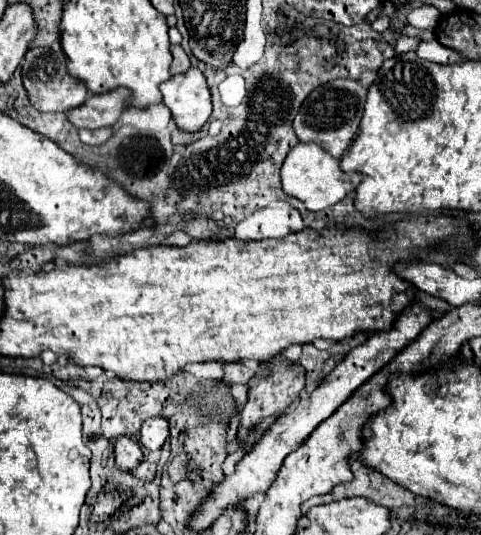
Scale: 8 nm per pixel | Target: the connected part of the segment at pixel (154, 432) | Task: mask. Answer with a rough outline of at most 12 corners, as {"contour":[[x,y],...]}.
{"contour":[[150,417],[142,423],[140,441],[148,451],[168,439],[168,421]]}

